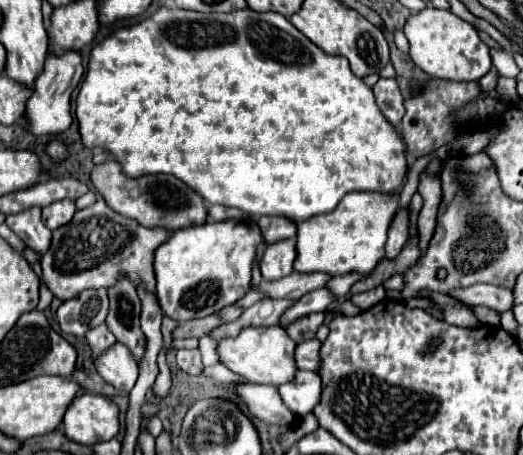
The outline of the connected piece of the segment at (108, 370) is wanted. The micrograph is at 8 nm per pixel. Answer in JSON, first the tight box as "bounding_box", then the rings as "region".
{"bounding_box":[97,344,137,388],"region":[[[115,344],[97,362],[97,372],[113,388],[133,388],[137,382],[137,362],[123,344]]]}

